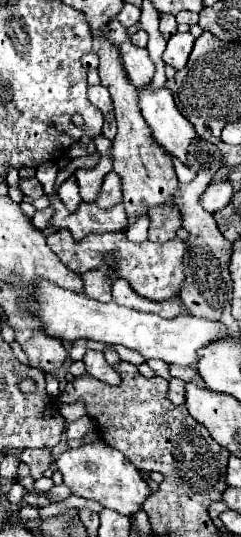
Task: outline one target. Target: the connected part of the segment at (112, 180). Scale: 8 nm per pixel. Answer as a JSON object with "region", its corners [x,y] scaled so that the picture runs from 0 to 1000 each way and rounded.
{"region":[[[456,318],[432,333],[432,345],[423,345],[423,356],[398,378],[415,378],[415,385],[465,385],[473,378],[498,378],[498,371],[506,371],[498,330],[473,318]]]}

